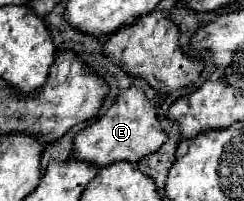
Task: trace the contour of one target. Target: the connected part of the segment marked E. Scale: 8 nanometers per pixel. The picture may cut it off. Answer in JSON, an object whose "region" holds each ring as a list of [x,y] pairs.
{"region":[[[134,81],[132,87],[116,99],[116,103],[106,111],[104,117],[96,119],[92,125],[76,133],[72,157],[98,167],[108,167],[118,161],[138,163],[146,155],[158,151],[168,137],[156,117],[156,97],[158,93],[154,93],[154,89],[146,85],[146,81]]]}

